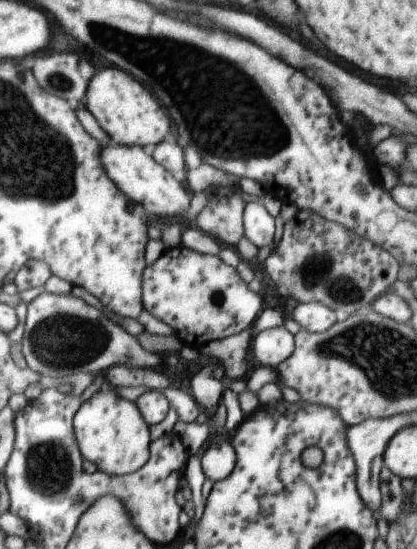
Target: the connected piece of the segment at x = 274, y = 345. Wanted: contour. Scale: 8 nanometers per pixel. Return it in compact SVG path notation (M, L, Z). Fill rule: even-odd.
M286 325L262 331L253 338L252 356L259 365L278 368L297 349L297 338Z

